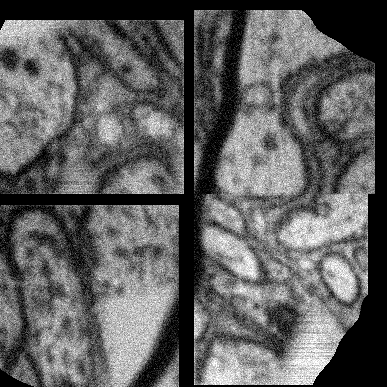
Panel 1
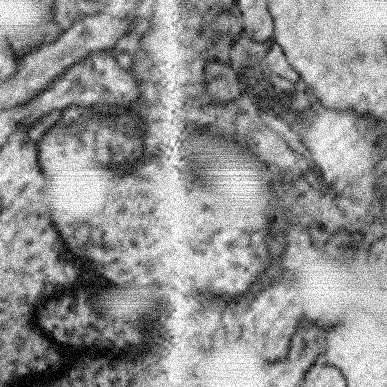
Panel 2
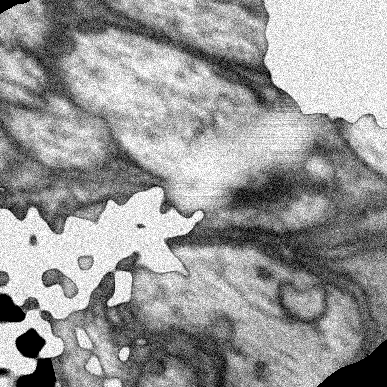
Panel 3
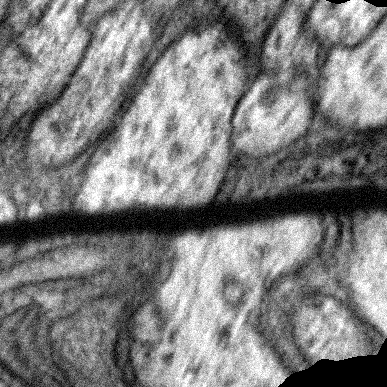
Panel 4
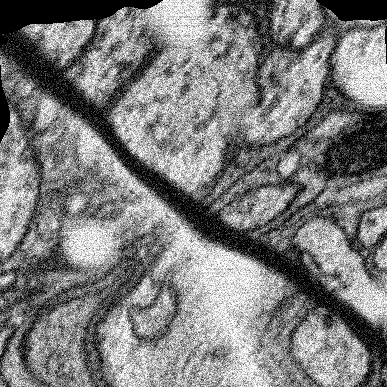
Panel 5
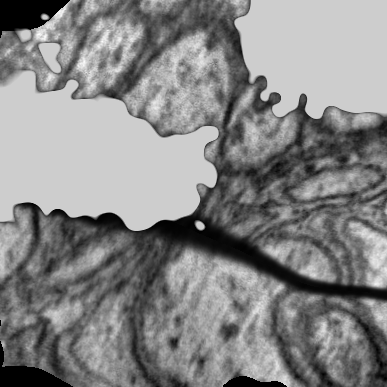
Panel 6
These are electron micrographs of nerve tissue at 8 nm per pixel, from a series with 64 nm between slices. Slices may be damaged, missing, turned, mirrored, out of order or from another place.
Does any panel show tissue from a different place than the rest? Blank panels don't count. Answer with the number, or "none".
2

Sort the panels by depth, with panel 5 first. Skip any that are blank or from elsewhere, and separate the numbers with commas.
5, 3, 1, 4, 6

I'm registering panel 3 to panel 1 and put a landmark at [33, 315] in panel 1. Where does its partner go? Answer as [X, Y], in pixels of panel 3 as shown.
[201, 1]

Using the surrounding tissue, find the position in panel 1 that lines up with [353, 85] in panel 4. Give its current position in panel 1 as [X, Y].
[234, 370]

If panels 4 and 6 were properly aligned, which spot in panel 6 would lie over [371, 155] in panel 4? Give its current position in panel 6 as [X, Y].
[363, 153]

